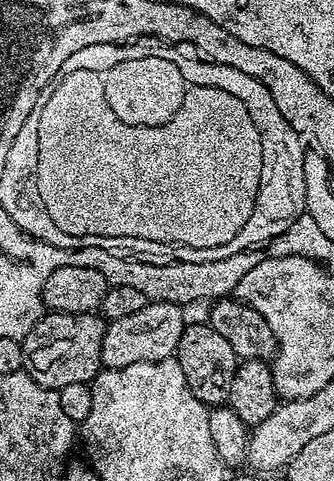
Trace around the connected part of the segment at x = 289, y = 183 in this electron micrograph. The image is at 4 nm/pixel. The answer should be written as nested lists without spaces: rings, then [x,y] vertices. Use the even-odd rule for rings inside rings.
[[[254,76],[244,78],[224,78],[222,92],[230,92],[230,96],[242,100],[246,104],[246,112],[250,112],[250,120],[254,120],[254,128],[258,128],[258,136],[262,136],[262,178],[258,184],[256,202],[272,204],[272,214],[280,214],[278,224],[285,231],[295,219],[305,213],[306,206],[306,172],[303,171],[305,143],[301,135],[278,112],[278,104],[274,104],[274,96],[266,92],[266,84],[254,80]]]

